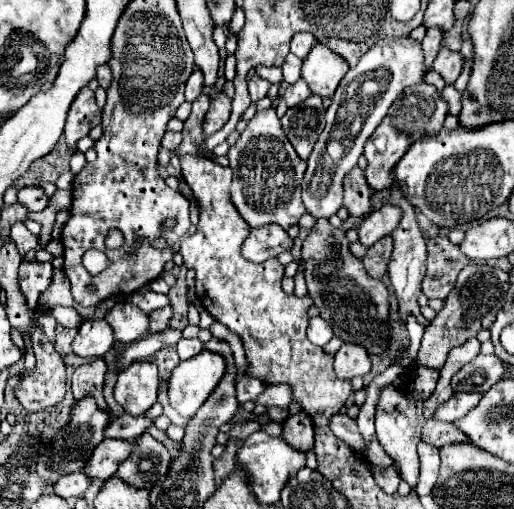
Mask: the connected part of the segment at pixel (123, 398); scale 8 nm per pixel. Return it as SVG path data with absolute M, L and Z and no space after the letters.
M138 360L118 374L114 398L126 410L126 414L142 416L156 402L158 384L160 378L156 364L150 360Z

